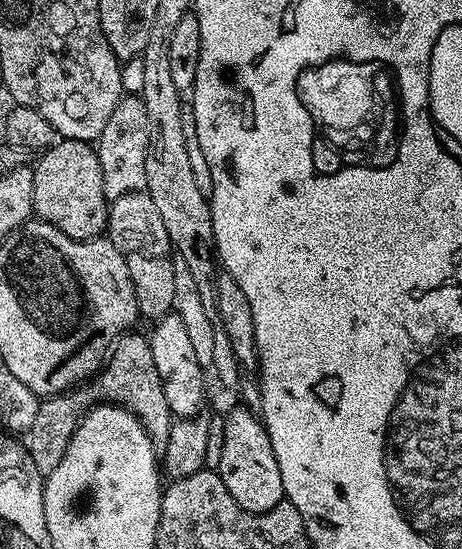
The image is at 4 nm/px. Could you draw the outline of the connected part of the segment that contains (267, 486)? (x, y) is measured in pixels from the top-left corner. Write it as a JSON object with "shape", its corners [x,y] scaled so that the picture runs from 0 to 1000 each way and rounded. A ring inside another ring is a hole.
{"shape":[[[504,743],[483,758],[483,827],[465,849],[465,856],[483,871],[483,885],[500,898],[500,907],[526,922],[537,933],[576,933],[617,911],[613,893],[613,863],[604,863],[604,842],[595,842],[595,820],[587,820],[587,798],[563,756],[539,743]]]}

